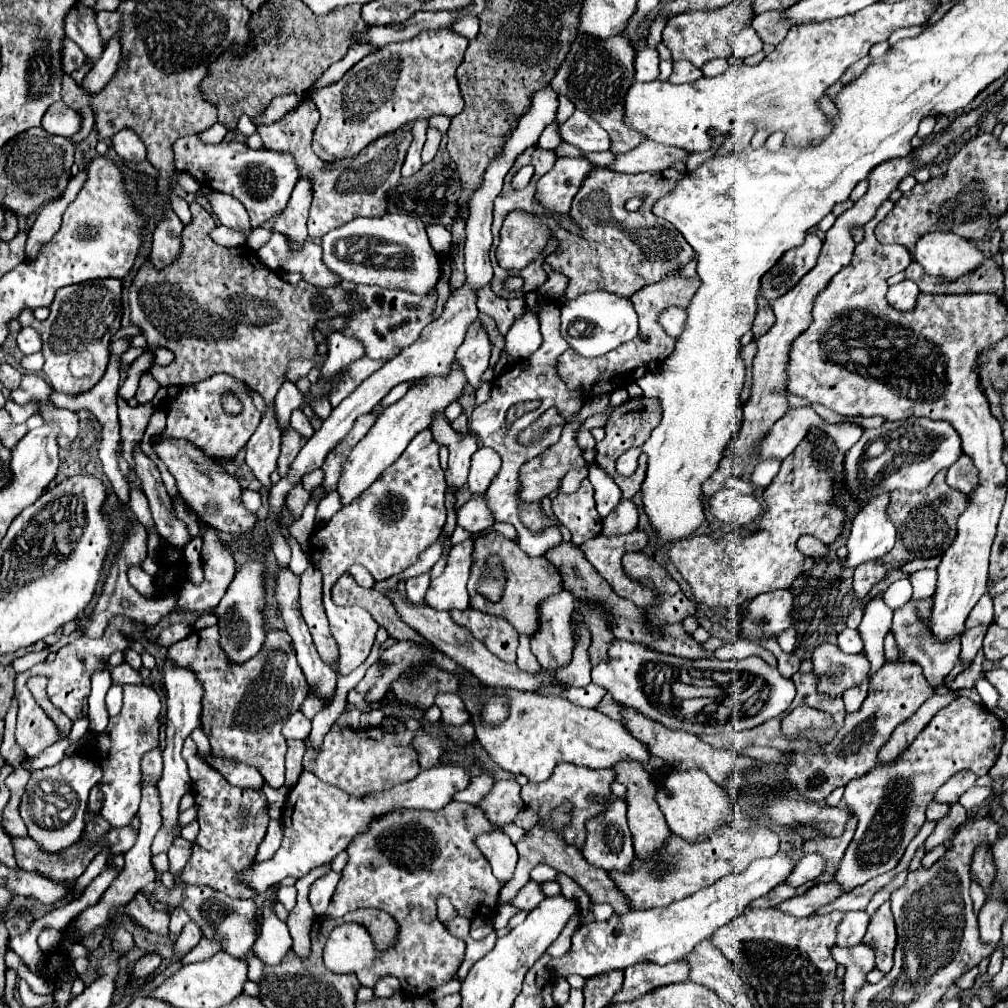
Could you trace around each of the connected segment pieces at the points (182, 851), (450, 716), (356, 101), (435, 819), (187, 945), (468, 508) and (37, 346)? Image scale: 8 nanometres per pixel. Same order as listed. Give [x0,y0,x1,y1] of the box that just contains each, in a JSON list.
[[169,837,191,873],[435,693,469,725],[311,27,467,161],[325,803,503,997],[174,920,202,958],[457,497,495,533],[17,327,41,355]]

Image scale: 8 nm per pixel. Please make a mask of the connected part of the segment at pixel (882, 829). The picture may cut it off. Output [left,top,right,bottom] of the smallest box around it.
[833,697,1005,893]

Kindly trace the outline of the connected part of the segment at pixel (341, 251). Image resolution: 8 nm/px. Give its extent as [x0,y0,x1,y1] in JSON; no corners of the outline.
[321,213,441,295]

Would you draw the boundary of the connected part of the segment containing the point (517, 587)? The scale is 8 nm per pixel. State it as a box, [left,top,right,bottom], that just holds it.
[467,531,563,637]

